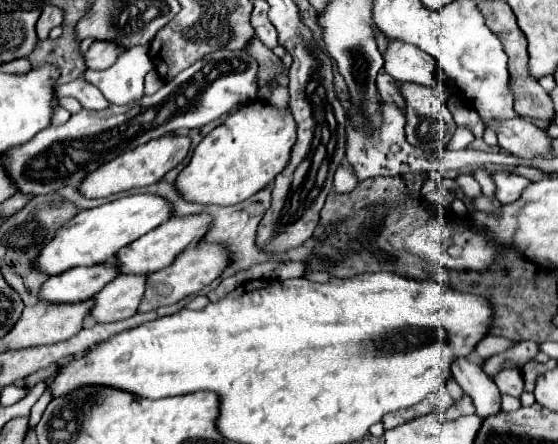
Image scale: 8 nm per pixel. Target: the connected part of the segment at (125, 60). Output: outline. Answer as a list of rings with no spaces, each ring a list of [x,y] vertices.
[[[131,47],[119,55],[113,67],[105,71],[87,71],[89,83],[97,85],[107,101],[115,105],[125,105],[141,99],[143,79],[153,69],[147,47]]]

